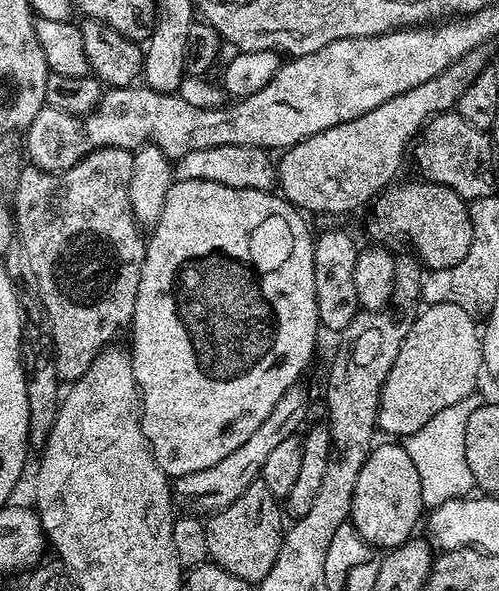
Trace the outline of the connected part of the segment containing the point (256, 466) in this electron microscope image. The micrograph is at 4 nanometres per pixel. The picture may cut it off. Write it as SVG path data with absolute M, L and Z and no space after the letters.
M299 384L291 386L277 404L277 408L267 417L265 424L261 424L261 428L257 428L257 432L249 436L249 440L245 440L245 444L237 448L237 452L229 452L229 456L225 456L221 464L174 479L174 493L178 497L180 494L193 509L200 510L195 512L203 516L210 516L229 508L229 504L233 504L253 483L260 481L265 460L269 455L300 429L298 426L307 414L307 394L301 387Z

